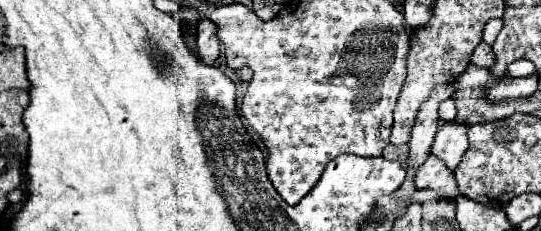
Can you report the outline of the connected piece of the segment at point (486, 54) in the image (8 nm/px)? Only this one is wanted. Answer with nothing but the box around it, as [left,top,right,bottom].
[472,41,494,69]

